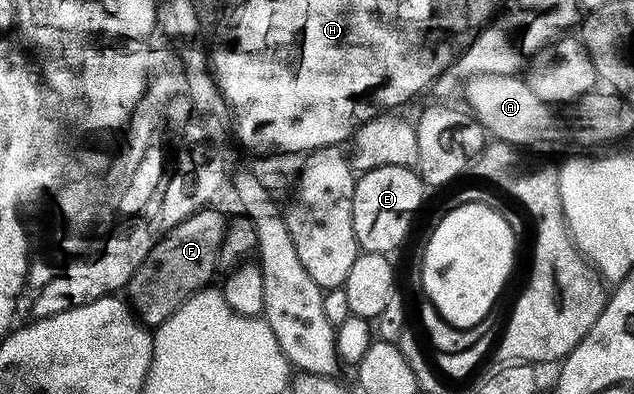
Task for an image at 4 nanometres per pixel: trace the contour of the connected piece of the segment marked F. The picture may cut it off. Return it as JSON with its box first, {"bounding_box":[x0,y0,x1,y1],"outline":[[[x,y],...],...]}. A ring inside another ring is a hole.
{"bounding_box":[127,205,229,329],"outline":[[[209,205],[193,213],[176,226],[169,226],[164,239],[157,238],[152,244],[150,257],[142,261],[138,273],[128,282],[127,298],[137,319],[149,329],[162,325],[177,311],[194,292],[209,286],[212,274],[217,274],[220,246],[229,225],[216,207]]]}

